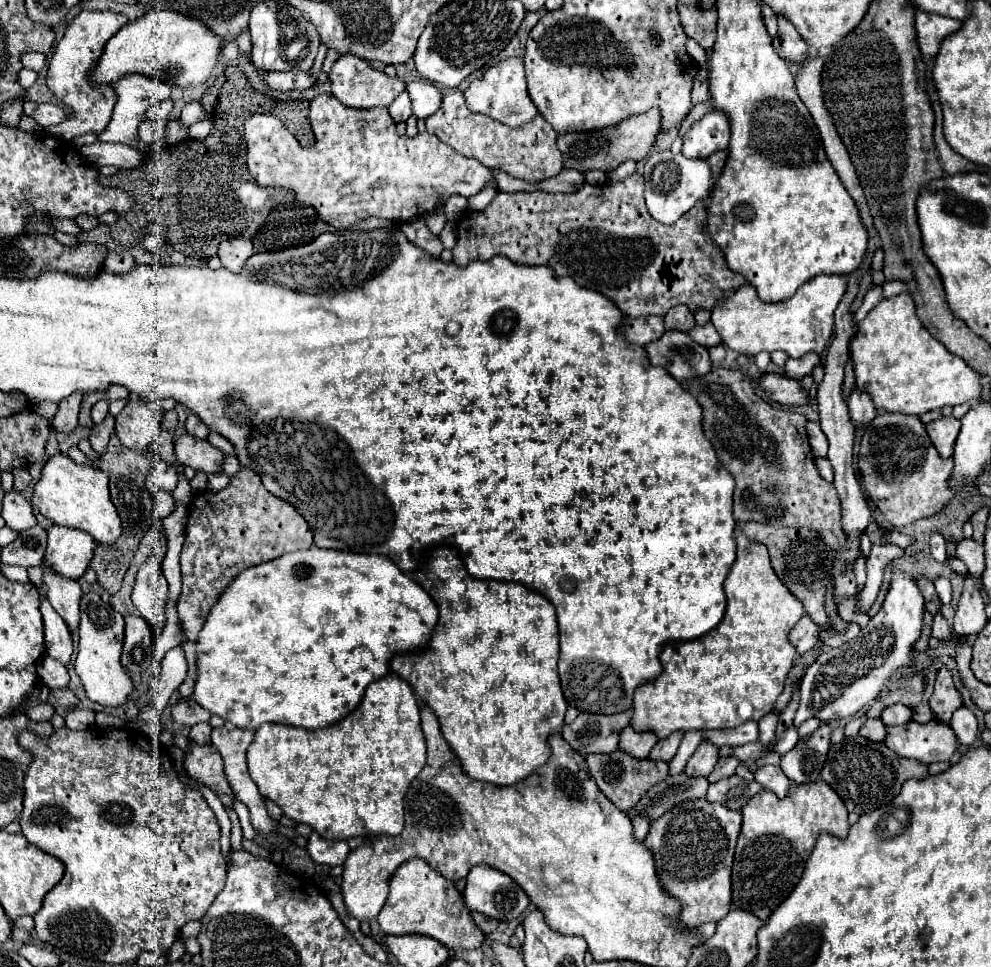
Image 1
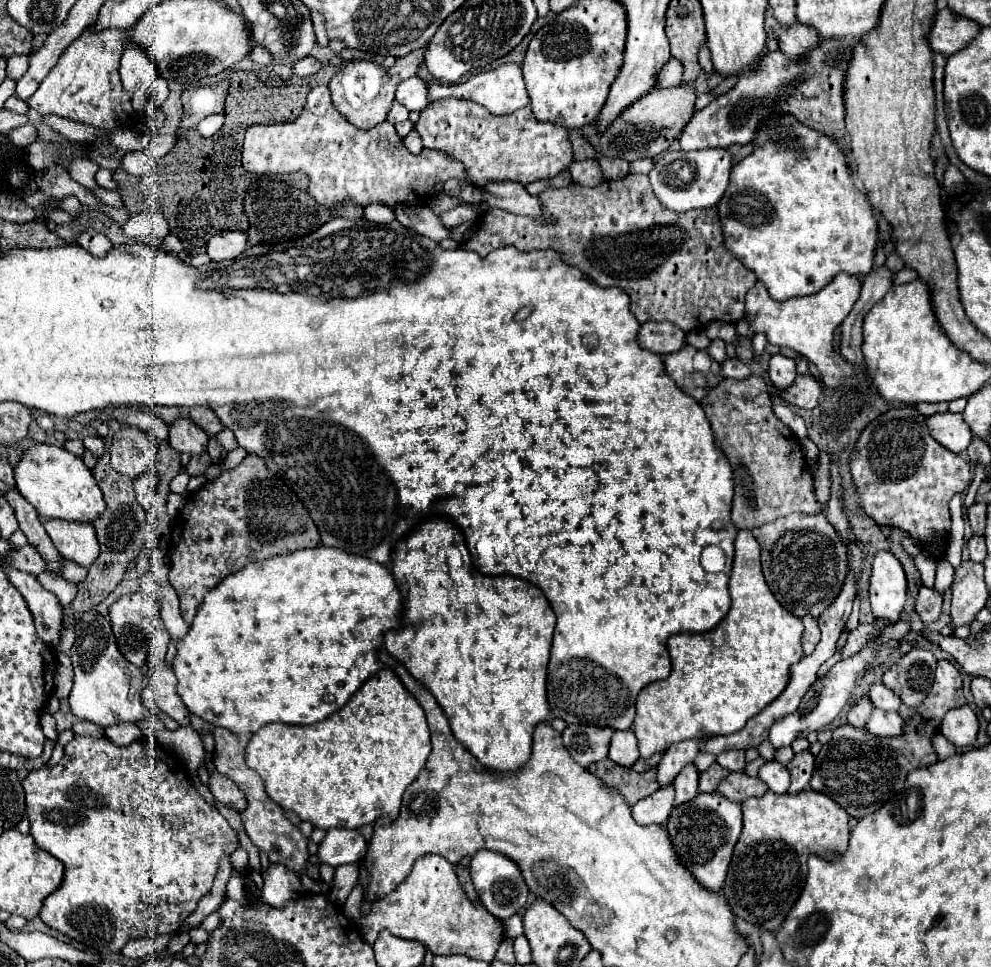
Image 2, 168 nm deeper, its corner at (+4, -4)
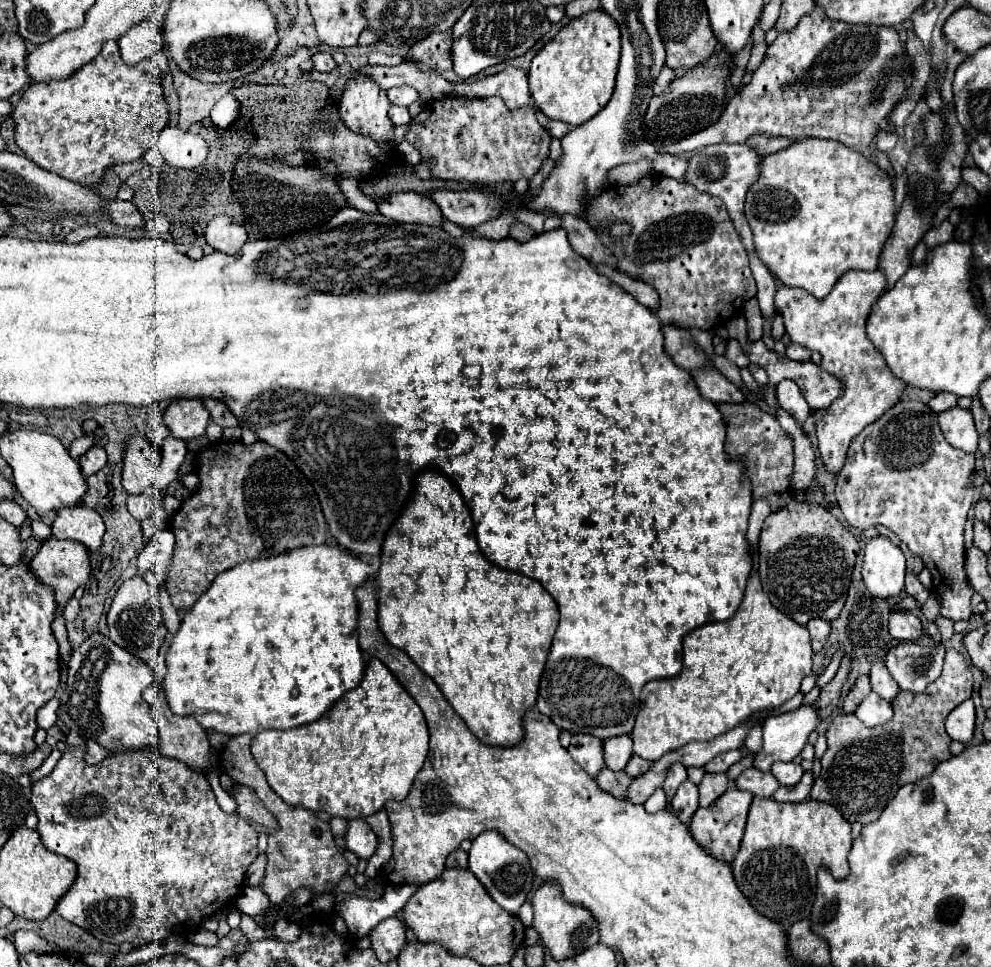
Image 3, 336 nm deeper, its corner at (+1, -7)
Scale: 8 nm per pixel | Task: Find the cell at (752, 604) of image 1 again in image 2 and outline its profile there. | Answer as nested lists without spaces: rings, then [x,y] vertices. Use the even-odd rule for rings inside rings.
[[[738,531],[736,535],[736,555],[734,555],[734,565],[732,565],[732,573],[730,573],[730,597],[732,597],[732,605],[730,605],[730,611],[728,615],[722,619],[722,623],[706,633],[682,633],[682,635],[672,635],[666,643],[668,647],[668,653],[670,653],[670,661],[672,661],[672,673],[668,679],[664,681],[654,681],[650,685],[646,685],[638,699],[636,699],[636,719],[632,723],[632,731],[636,733],[636,739],[638,739],[638,747],[640,747],[640,757],[652,757],[654,753],[658,751],[666,751],[672,743],[678,743],[678,741],[686,741],[686,739],[696,739],[696,737],[702,737],[702,735],[728,735],[728,733],[736,733],[740,731],[748,719],[752,719],[754,715],[758,715],[766,705],[770,705],[782,691],[784,687],[788,685],[788,669],[792,663],[798,663],[804,653],[802,653],[802,647],[800,647],[800,637],[802,637],[802,621],[798,617],[794,617],[790,611],[786,611],[784,607],[780,607],[780,603],[776,601],[776,597],[772,595],[772,591],[768,589],[766,581],[764,581],[764,575],[762,575],[762,567],[760,567],[760,545],[758,541],[752,537],[750,531]]]

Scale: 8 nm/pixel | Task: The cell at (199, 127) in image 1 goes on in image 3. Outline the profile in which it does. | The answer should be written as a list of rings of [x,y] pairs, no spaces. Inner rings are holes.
[[[225,94],[211,110],[211,120],[213,120],[213,126],[217,128],[233,126],[239,116],[241,116],[241,104],[233,94]]]

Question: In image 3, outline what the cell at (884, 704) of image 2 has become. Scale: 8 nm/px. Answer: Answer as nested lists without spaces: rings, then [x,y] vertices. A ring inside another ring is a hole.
[[[883,660],[875,662],[871,666],[871,672],[869,672],[869,678],[871,678],[871,688],[881,696],[885,698],[887,702],[891,702],[895,698],[895,694],[899,692],[899,686],[893,682],[887,666]]]

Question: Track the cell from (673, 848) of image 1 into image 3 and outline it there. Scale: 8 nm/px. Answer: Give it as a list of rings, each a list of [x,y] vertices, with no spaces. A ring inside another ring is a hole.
[[[729,788],[723,796],[719,796],[711,806],[707,808],[699,808],[693,816],[693,822],[689,824],[691,834],[695,836],[695,840],[715,858],[723,858],[727,862],[731,862],[739,850],[741,838],[743,838],[743,830],[745,830],[745,818],[749,812],[749,804],[753,800],[753,794],[747,790],[737,790],[737,788]]]

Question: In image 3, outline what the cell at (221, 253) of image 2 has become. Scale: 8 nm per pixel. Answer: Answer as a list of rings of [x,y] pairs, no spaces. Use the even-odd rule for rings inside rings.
[[[219,214],[207,222],[205,240],[219,252],[223,250],[225,254],[235,254],[247,242],[247,230],[243,230],[243,226],[233,222],[229,216]]]

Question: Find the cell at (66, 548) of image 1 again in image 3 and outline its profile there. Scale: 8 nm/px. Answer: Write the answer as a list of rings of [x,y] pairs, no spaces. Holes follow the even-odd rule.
[[[79,504],[67,510],[59,510],[57,518],[53,522],[53,536],[55,538],[67,538],[77,540],[85,544],[91,552],[101,546],[101,538],[105,534],[103,518],[97,514],[97,510]]]

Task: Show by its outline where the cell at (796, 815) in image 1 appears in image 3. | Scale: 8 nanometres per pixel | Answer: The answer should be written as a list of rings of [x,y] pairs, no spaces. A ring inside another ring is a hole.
[[[755,796],[741,848],[731,864],[735,882],[755,910],[789,928],[811,916],[819,868],[825,866],[837,880],[847,878],[851,842],[851,824],[827,802],[803,800],[797,804],[783,804]]]

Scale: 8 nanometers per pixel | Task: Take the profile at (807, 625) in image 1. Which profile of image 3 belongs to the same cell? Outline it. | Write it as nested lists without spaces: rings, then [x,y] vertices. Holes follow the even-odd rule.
[[[811,618],[811,622],[807,624],[807,630],[811,632],[811,640],[813,640],[813,652],[821,652],[829,634],[831,634],[831,624],[823,618]]]

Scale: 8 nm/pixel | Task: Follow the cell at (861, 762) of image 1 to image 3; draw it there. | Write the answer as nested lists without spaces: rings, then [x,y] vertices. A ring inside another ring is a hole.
[[[947,650],[945,654],[945,664],[943,664],[943,672],[941,676],[931,682],[931,686],[927,686],[927,690],[923,694],[911,694],[909,690],[899,690],[899,694],[895,696],[895,702],[891,702],[893,706],[893,718],[891,722],[883,724],[883,726],[863,726],[863,722],[859,722],[859,718],[855,718],[855,714],[839,714],[831,720],[829,728],[827,728],[827,752],[821,758],[821,774],[813,784],[811,790],[811,798],[817,802],[827,802],[831,806],[835,806],[841,816],[847,822],[859,822],[859,824],[869,824],[873,820],[877,820],[881,816],[881,812],[885,810],[885,806],[895,798],[897,790],[909,782],[919,782],[921,778],[929,776],[935,766],[943,760],[951,758],[949,752],[949,744],[951,738],[945,732],[945,718],[949,716],[949,712],[959,706],[961,702],[965,702],[967,698],[971,698],[973,692],[973,672],[971,666],[967,662],[967,658],[957,652],[957,650]]]

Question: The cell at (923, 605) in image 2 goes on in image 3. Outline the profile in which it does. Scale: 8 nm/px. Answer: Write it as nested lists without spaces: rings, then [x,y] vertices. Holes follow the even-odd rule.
[[[907,572],[907,576],[905,576],[905,590],[907,590],[909,596],[917,598],[919,606],[923,606],[925,600],[929,598],[929,590],[927,590],[927,588],[917,580],[917,576],[911,574],[911,572]]]

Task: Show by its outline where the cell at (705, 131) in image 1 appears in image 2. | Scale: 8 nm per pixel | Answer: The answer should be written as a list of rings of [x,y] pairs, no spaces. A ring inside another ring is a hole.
[[[824,39],[820,47],[812,51],[806,61],[792,63],[780,51],[766,53],[760,67],[744,73],[738,83],[708,107],[694,113],[690,123],[680,135],[680,145],[684,151],[728,147],[734,143],[750,143],[754,139],[760,119],[772,113],[792,113],[810,129],[824,135],[846,135],[844,131],[844,103],[842,103],[842,79],[844,67],[852,53],[850,39]]]

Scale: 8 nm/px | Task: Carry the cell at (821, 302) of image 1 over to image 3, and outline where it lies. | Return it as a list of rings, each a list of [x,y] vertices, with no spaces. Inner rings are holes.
[[[849,270],[821,300],[807,294],[805,290],[787,286],[779,286],[775,294],[775,306],[783,316],[785,332],[789,334],[791,342],[797,342],[809,350],[817,350],[823,356],[821,366],[827,372],[841,378],[845,386],[845,394],[839,400],[815,414],[819,456],[827,472],[831,472],[833,476],[841,472],[851,440],[867,424],[873,424],[891,406],[895,406],[903,390],[907,388],[907,384],[901,378],[895,378],[895,374],[891,374],[891,368],[887,366],[885,358],[879,354],[879,350],[865,334],[865,322],[871,312],[871,306],[885,288],[887,280],[881,270]]]

